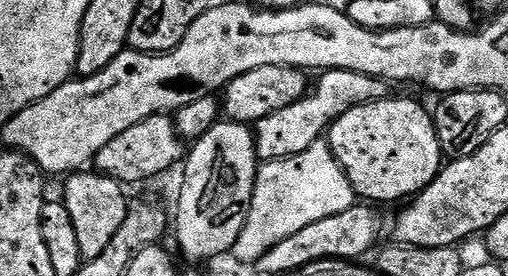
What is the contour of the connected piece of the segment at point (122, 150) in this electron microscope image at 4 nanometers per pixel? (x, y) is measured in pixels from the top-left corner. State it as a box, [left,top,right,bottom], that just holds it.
[93,115,185,187]

